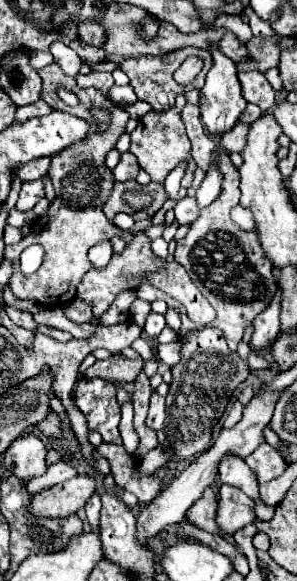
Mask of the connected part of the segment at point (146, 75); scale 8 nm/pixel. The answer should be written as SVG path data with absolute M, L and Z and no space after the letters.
M187 47L187 49L179 49L179 51L173 51L173 53L161 55L161 57L149 57L149 55L145 55L145 57L129 57L129 59L125 59L125 61L121 63L121 69L129 75L131 87L135 89L135 93L137 93L137 97L139 97L141 101L149 103L155 111L167 111L167 109L171 109L171 107L175 105L175 97L177 97L179 93L187 93L187 85L175 83L173 73L179 69L179 65L181 65L181 63L185 61L185 57L189 57L189 55L195 55L195 57L199 57L199 59L203 61L203 69L201 69L199 75L195 77L195 81L189 85L189 87L193 87L193 89L201 89L203 83L205 83L205 75L207 75L207 71L211 69L211 53L209 53L207 49Z

